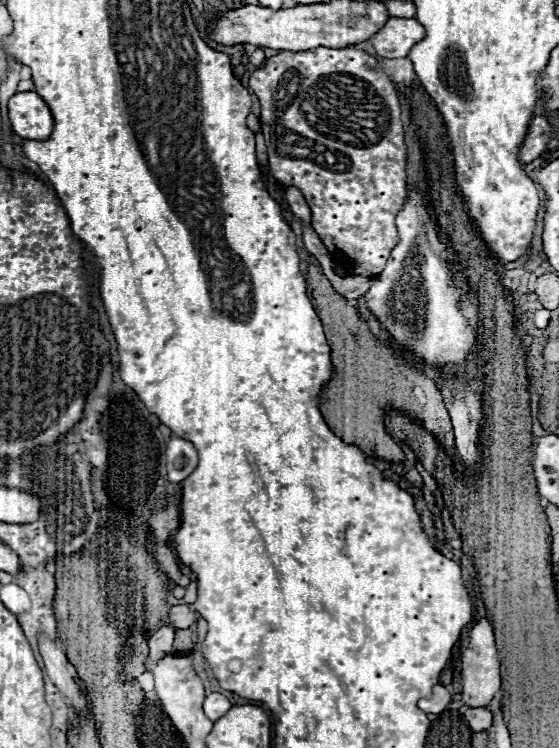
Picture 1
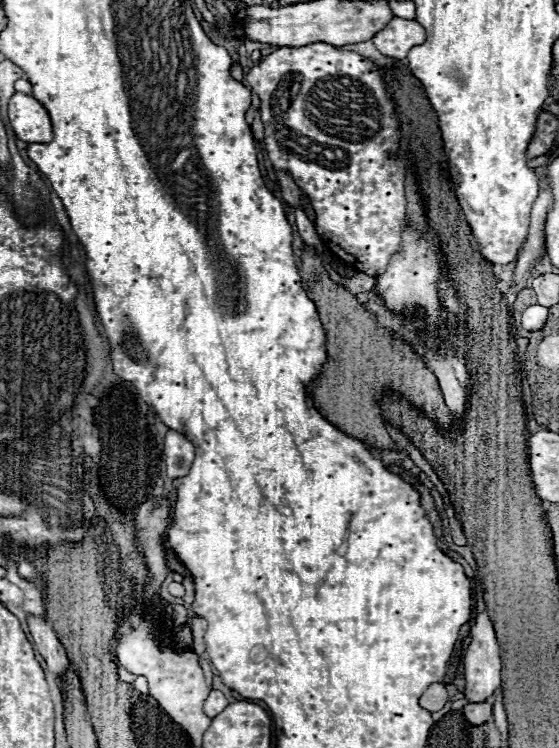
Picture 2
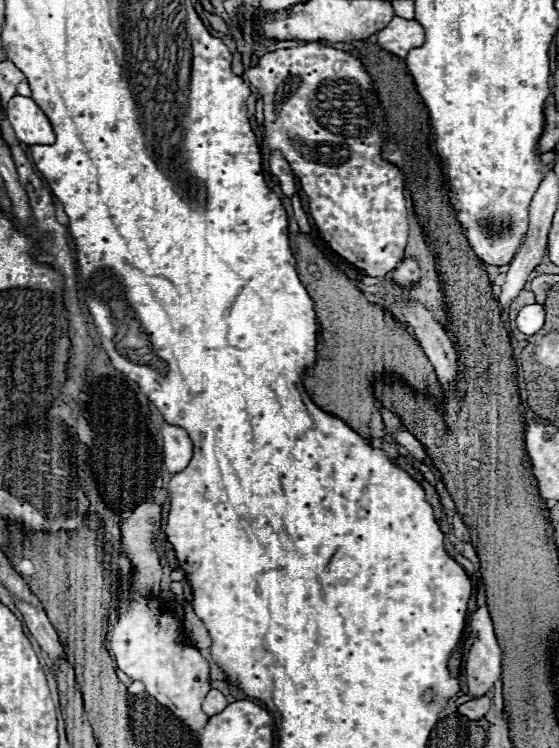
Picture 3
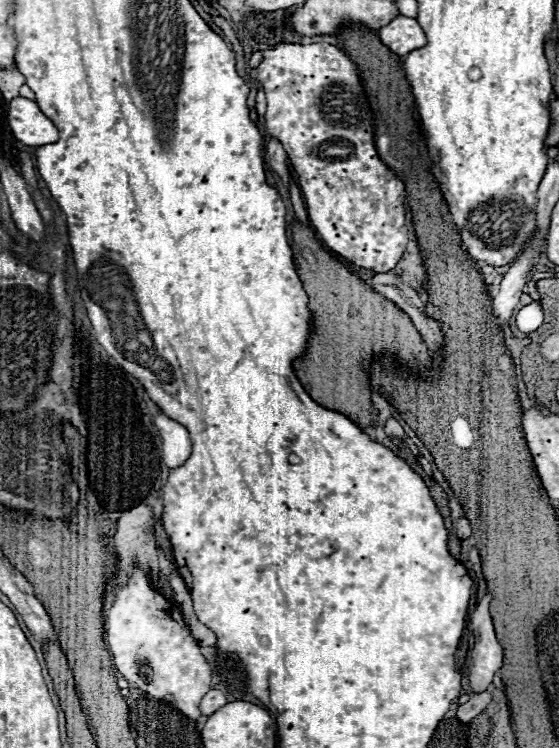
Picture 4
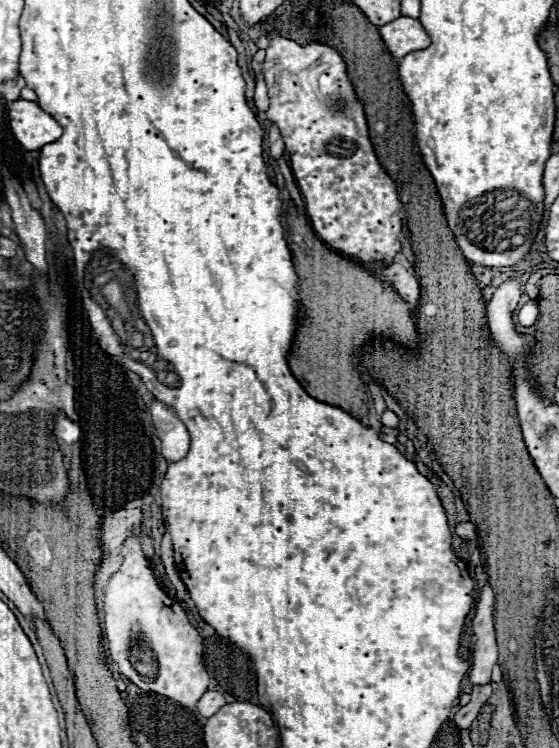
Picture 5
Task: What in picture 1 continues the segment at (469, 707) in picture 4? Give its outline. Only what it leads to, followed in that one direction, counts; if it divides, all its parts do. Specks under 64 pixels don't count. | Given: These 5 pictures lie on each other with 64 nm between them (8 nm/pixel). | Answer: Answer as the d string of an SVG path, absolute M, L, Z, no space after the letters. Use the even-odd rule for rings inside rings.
M468 708L464 712L464 718L468 720L472 732L484 732L492 726L492 714L488 708Z

